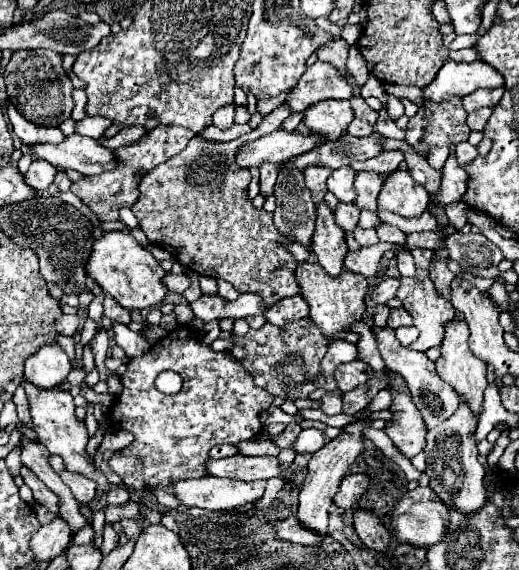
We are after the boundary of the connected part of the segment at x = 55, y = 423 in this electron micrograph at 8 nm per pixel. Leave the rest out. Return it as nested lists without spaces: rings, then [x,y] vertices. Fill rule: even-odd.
[[[23,380],[21,386],[25,388],[25,394],[27,394],[27,400],[29,400],[33,428],[35,428],[35,432],[39,436],[39,442],[49,450],[49,454],[61,456],[63,462],[65,462],[65,466],[67,466],[67,470],[73,470],[73,472],[79,472],[79,474],[87,474],[97,484],[105,486],[107,484],[107,478],[89,460],[89,456],[85,452],[85,446],[87,446],[89,436],[87,436],[85,424],[79,422],[77,416],[75,416],[73,396],[67,390],[63,390],[61,386],[59,388],[51,388],[51,390],[39,390],[37,386],[31,386],[31,382],[27,382],[27,380]]]

